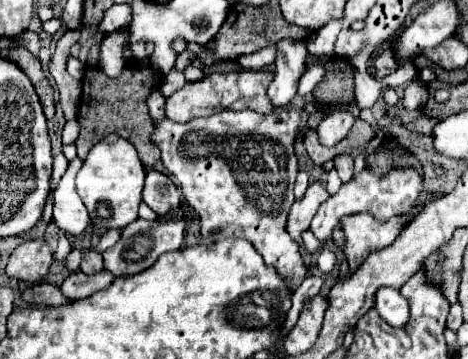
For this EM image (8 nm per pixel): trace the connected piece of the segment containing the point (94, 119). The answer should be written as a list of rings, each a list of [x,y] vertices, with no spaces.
[[[128,63],[126,71],[118,79],[106,77],[98,67],[88,67],[82,81],[82,99],[80,99],[80,137],[76,141],[78,157],[84,159],[92,145],[96,145],[100,139],[104,139],[110,133],[118,133],[120,137],[126,137],[138,151],[142,163],[146,167],[152,167],[160,159],[160,149],[152,141],[154,133],[154,121],[148,115],[146,109],[146,97],[154,87],[160,83],[160,73],[154,71],[134,71],[140,69],[138,63]]]

